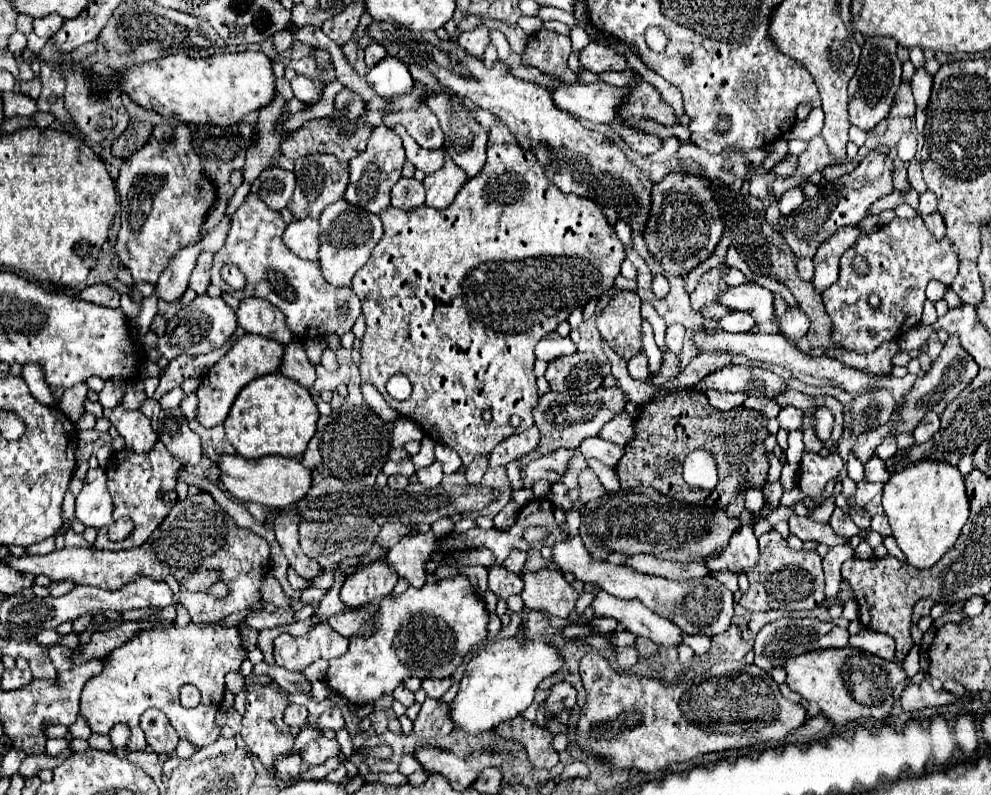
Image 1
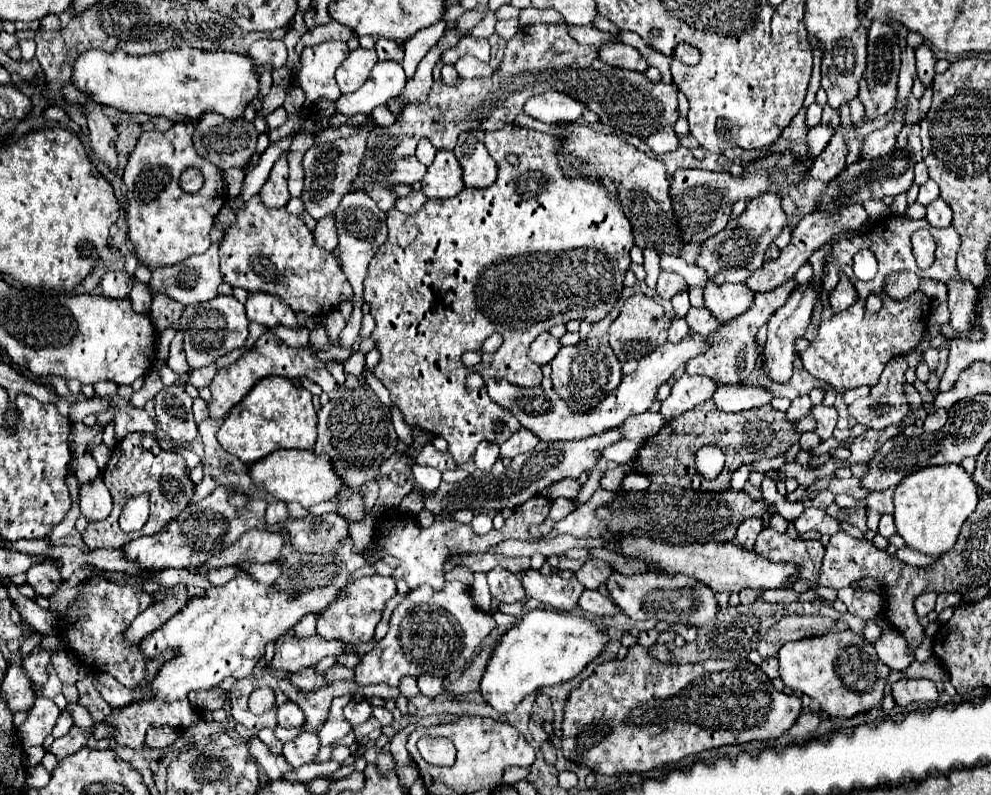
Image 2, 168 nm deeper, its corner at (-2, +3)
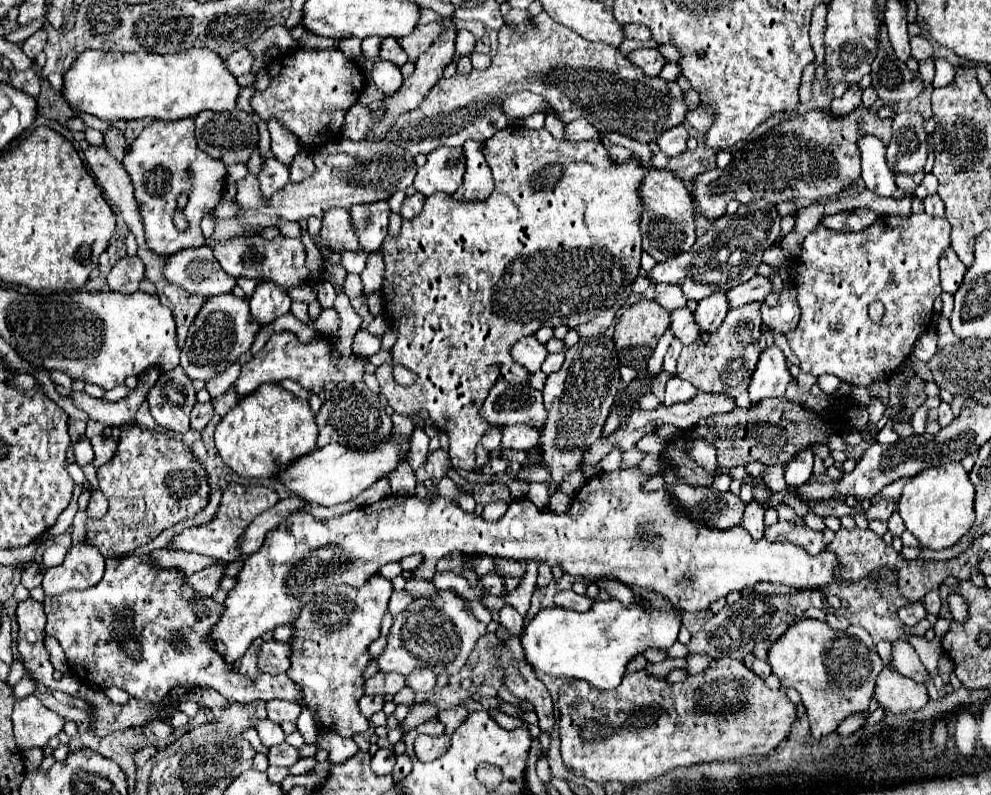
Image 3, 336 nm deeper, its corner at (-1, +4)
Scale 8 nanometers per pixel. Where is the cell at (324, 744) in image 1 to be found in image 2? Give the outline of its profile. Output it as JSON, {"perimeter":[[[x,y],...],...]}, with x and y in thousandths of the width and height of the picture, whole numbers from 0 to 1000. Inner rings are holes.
{"perimeter":[[[304,922],[296,932],[290,932],[286,937],[284,950],[294,965],[304,965],[308,960],[314,960],[322,945],[322,930],[320,922]]]}

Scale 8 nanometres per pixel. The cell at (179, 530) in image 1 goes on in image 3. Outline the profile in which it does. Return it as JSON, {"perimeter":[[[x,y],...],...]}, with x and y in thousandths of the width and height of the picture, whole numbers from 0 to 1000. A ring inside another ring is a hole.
{"perimeter":[[[230,609],[228,616],[224,619],[222,626],[222,636],[218,649],[204,662],[194,662],[184,667],[182,672],[174,674],[174,679],[168,684],[170,692],[186,692],[186,694],[198,694],[204,699],[214,699],[218,704],[226,704],[226,707],[236,707],[244,702],[244,694],[238,692],[240,684],[240,674],[244,674],[244,669],[248,667],[248,662],[266,642],[274,639],[281,631],[281,624],[274,614],[266,614],[266,611],[244,611],[244,609]]]}

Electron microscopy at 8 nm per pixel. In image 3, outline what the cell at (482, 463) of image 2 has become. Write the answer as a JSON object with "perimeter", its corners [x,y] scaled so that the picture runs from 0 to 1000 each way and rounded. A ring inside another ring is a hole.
{"perimeter":[[[503,541],[492,543],[492,546],[486,551],[486,561],[488,561],[488,566],[490,566],[490,569],[496,569],[496,566],[505,564],[505,551],[507,551],[507,546],[505,546]]]}

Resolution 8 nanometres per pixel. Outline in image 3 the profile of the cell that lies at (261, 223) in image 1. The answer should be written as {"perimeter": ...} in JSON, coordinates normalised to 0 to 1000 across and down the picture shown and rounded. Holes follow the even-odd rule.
{"perimeter":[[[236,297],[228,304],[216,309],[216,322],[222,330],[224,340],[234,350],[254,350],[260,355],[276,355],[287,365],[297,360],[315,357],[323,345],[317,345],[309,335],[309,312],[303,299],[279,297],[276,302],[268,302],[264,297]]]}

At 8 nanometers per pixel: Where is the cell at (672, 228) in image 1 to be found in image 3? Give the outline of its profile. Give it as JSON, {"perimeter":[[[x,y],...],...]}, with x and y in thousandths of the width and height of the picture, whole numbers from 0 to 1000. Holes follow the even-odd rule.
{"perimeter":[[[870,133],[850,151],[840,148],[831,138],[819,138],[811,146],[801,146],[745,189],[737,204],[737,211],[704,219],[700,224],[700,239],[696,242],[698,254],[710,274],[723,277],[733,269],[733,259],[739,249],[743,249],[745,236],[753,236],[753,249],[757,252],[773,249],[779,257],[787,257],[797,249],[842,247],[868,224],[868,201],[864,186],[866,171],[890,171],[890,176],[896,181],[898,158],[898,148],[888,151]],[[866,151],[872,151],[870,161],[866,158]]]}

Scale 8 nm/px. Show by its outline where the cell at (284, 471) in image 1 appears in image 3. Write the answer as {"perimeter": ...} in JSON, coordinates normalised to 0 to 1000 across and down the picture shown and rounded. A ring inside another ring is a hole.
{"perimeter":[[[392,553],[390,558],[383,558],[381,564],[375,564],[375,566],[357,566],[345,558],[343,561],[331,558],[327,564],[321,564],[293,581],[291,589],[283,594],[281,604],[287,609],[287,614],[291,614],[297,624],[305,626],[311,634],[337,636],[359,626],[365,616],[375,611],[381,601],[392,599],[394,591],[400,589],[402,579],[410,574],[412,566],[414,566],[414,558],[400,558],[398,553]]]}

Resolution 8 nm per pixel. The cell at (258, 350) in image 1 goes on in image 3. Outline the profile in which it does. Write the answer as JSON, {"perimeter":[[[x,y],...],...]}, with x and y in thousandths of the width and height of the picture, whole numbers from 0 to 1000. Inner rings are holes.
{"perimeter":[[[283,418],[283,420],[276,420],[268,430],[266,440],[260,448],[256,448],[252,455],[244,458],[244,468],[242,468],[240,478],[236,481],[236,491],[238,491],[238,496],[242,501],[246,501],[246,498],[250,498],[252,493],[256,493],[266,481],[285,481],[289,475],[299,478],[309,491],[325,486],[331,478],[335,478],[339,483],[345,481],[345,478],[351,478],[351,481],[365,478],[365,468],[367,468],[365,455],[367,453],[357,455],[357,450],[353,450],[351,458],[345,465],[341,465],[339,463],[341,448],[343,445],[337,440],[337,435],[333,435],[333,430],[329,425],[327,428],[317,428],[317,430],[313,430],[313,433],[307,435],[307,433],[301,430],[299,420],[295,420],[295,418]]]}

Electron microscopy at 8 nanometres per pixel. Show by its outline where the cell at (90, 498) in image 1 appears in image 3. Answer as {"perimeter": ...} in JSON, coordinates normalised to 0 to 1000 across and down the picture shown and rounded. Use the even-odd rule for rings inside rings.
{"perimeter":[[[95,616],[91,624],[91,634],[89,634],[89,652],[103,652],[109,644],[109,629],[101,616]]]}

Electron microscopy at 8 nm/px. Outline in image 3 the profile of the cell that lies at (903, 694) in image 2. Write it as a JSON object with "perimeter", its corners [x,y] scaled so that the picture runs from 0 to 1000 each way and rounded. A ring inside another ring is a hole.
{"perimeter":[[[892,838],[892,843],[884,855],[882,878],[896,896],[916,896],[916,893],[928,893],[934,888],[936,868],[932,860],[920,853],[908,850],[900,840]]]}

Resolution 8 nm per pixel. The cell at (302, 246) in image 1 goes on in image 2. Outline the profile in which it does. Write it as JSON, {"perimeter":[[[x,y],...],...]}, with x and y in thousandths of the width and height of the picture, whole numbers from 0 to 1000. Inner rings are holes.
{"perimeter":[[[332,270],[332,273],[326,273],[322,281],[320,281],[320,288],[316,291],[316,298],[318,298],[318,306],[330,316],[336,316],[342,306],[340,301],[340,288],[338,288],[338,273]]]}

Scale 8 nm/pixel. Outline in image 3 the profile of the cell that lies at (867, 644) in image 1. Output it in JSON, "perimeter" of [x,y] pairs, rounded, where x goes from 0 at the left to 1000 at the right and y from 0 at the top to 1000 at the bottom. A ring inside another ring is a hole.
{"perimeter":[[[902,805],[900,808],[900,828],[898,828],[898,835],[896,835],[900,843],[908,845],[910,850],[916,850],[916,853],[922,853],[922,855],[928,855],[932,858],[934,855],[934,840],[930,838],[922,813],[914,805]]]}

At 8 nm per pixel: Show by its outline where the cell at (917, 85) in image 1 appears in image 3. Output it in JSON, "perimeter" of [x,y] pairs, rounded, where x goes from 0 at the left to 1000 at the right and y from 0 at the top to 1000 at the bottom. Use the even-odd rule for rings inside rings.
{"perimeter":[[[924,45],[918,50],[918,58],[920,58],[920,70],[926,75],[926,78],[932,78],[936,73],[940,73],[940,55],[932,48],[932,45]]]}

